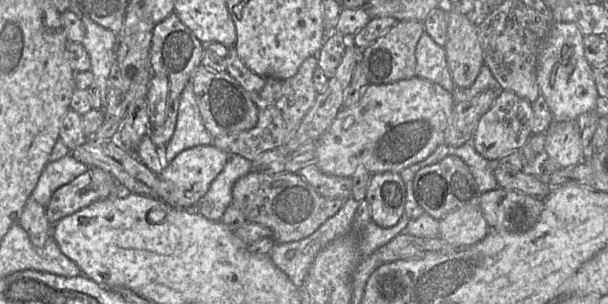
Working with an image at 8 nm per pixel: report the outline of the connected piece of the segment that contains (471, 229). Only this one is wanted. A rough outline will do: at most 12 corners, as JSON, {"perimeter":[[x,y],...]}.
{"perimeter":[[477,207],[439,220],[439,235],[451,245],[469,246],[491,228]]}

